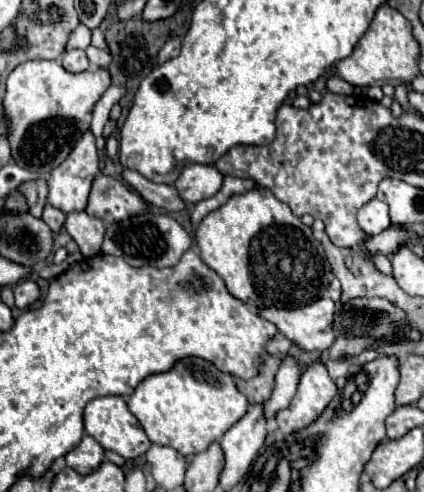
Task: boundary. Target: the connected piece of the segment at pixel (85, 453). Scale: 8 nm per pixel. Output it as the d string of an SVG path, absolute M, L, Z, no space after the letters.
M88 434L82 436L82 442L66 454L66 464L80 474L94 472L104 462L104 448Z

